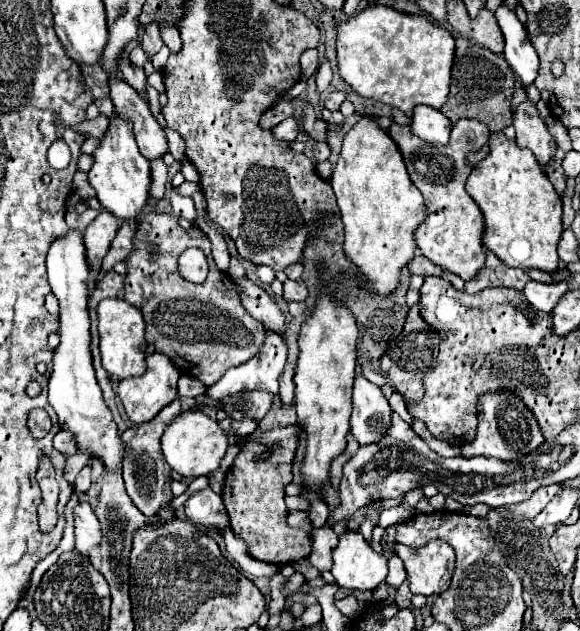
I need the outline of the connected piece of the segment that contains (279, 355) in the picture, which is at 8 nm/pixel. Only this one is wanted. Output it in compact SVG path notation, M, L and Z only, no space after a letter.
M266 330L266 338L264 338L264 344L260 348L262 352L256 354L254 358L250 358L248 362L236 366L236 368L230 368L224 378L220 378L214 386L208 388L206 396L212 398L212 400L220 400L224 396L230 396L230 394L236 394L236 392L242 392L242 390L270 390L276 394L276 400L274 400L271 410L278 409L282 406L282 400L278 396L278 376L282 374L282 368L286 364L286 356L288 356L288 346L284 342L284 336L274 332L274 330Z

